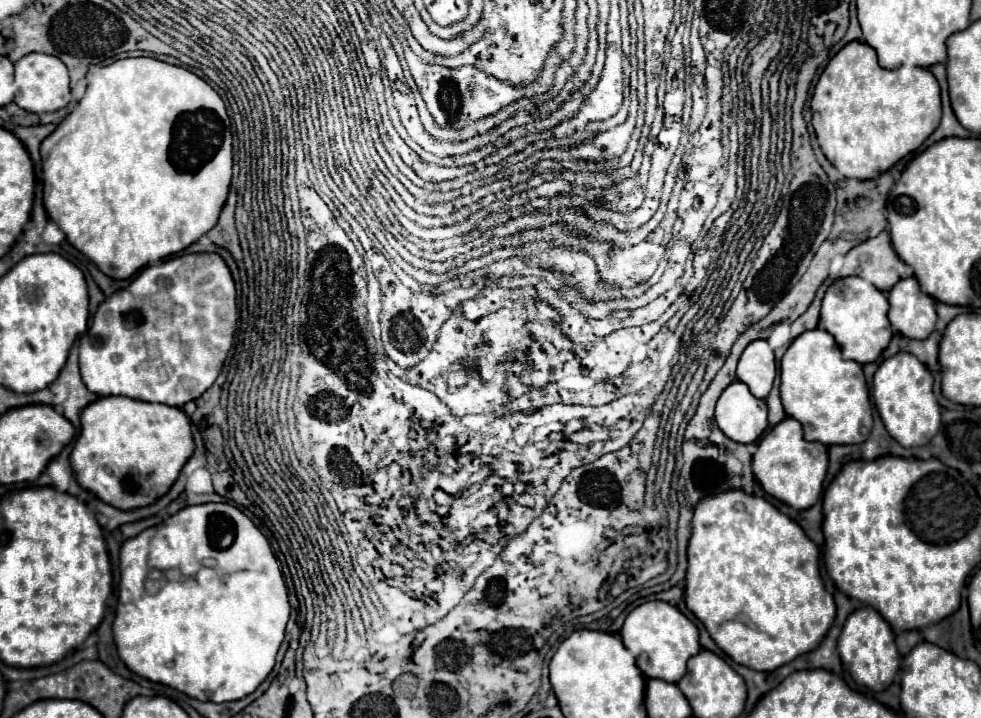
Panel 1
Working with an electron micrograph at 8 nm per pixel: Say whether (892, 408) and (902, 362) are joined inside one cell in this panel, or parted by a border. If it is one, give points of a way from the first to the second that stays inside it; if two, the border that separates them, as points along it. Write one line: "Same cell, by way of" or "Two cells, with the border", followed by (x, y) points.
Same cell, by way of (907, 401)

